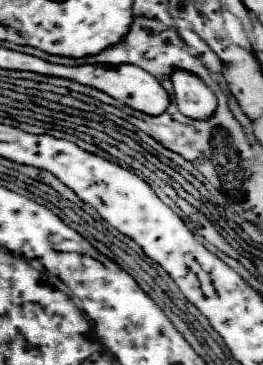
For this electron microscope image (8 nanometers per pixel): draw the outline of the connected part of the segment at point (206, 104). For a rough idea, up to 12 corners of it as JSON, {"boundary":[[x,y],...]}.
{"boundary":[[172,73],[182,115],[206,121],[216,113],[216,97],[198,77]]}

